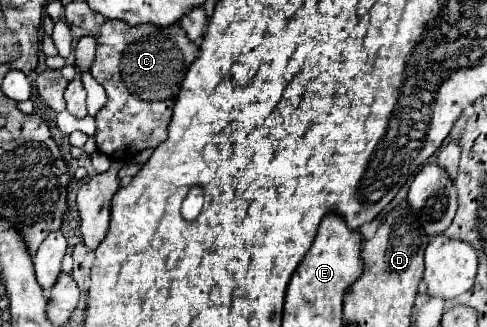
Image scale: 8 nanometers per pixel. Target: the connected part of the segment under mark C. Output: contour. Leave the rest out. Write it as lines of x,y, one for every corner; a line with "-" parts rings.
106,20
96,32
96,40
98,50
90,74
104,86
108,102
96,114
98,130
94,138
100,152
112,160
130,162
134,154
156,148
166,140
174,100
188,66
198,56
198,46
182,32
180,24
170,24
170,28
140,24
134,28
122,20

